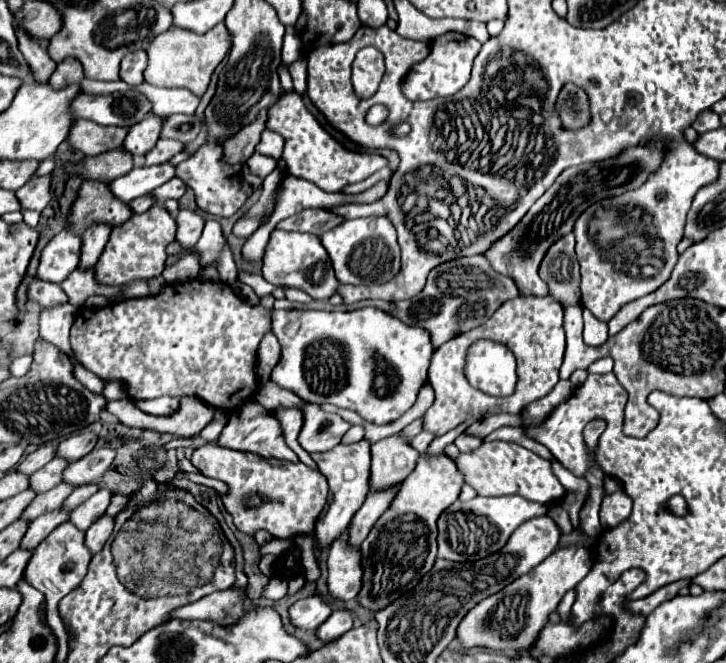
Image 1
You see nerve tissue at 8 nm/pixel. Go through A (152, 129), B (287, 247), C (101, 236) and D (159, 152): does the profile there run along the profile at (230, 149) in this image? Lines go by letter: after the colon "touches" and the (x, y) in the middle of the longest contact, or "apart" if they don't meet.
A: apart
B: apart
C: apart
D: apart

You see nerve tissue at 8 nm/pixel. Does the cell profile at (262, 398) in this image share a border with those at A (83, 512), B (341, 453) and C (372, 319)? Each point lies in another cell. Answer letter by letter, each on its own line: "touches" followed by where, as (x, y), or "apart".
A: apart
B: apart
C: touches (289, 389)

